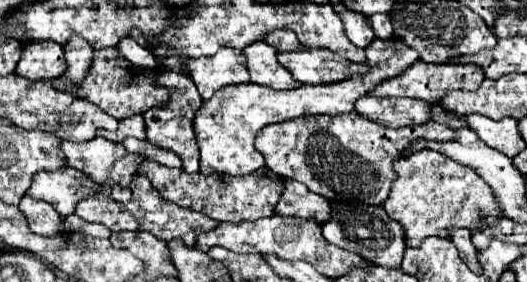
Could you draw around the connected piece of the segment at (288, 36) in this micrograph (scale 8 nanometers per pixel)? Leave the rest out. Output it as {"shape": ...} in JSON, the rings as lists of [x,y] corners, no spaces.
{"shape":[[[291,29],[271,31],[271,33],[265,35],[263,41],[273,45],[275,49],[297,49],[299,47],[299,41],[297,41],[297,37],[295,37],[295,33]]]}

